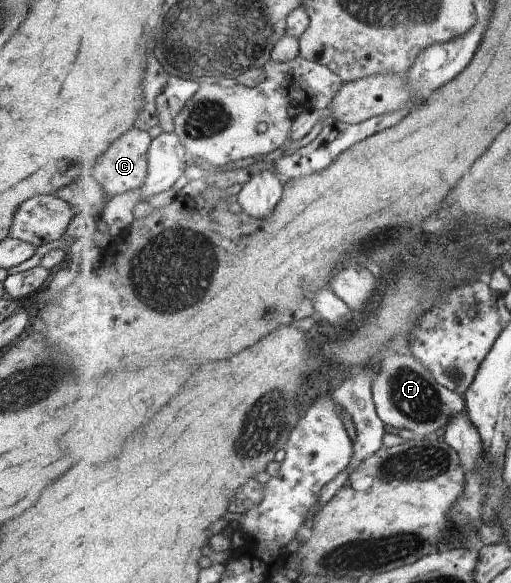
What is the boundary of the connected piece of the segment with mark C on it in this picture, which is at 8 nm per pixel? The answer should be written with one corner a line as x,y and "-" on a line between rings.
134,127
127,134
123,134
121,140
113,142
113,146
105,152
105,155
101,156
101,162
97,163
97,166
91,172
105,190
109,200
113,196
127,194
127,192
140,188
145,184
147,174
149,174
148,152
152,140
153,138
151,138
149,132

